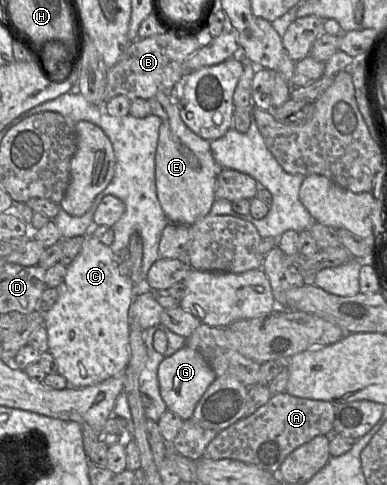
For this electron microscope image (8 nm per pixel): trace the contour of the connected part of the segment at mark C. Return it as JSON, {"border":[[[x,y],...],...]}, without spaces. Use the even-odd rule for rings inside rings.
{"border":[[[92,229],[84,235],[80,253],[56,288],[58,300],[46,312],[44,326],[48,352],[55,358],[57,373],[67,380],[68,387],[98,384],[124,372],[130,360],[129,309],[135,286],[120,273],[119,256],[93,236]]]}

